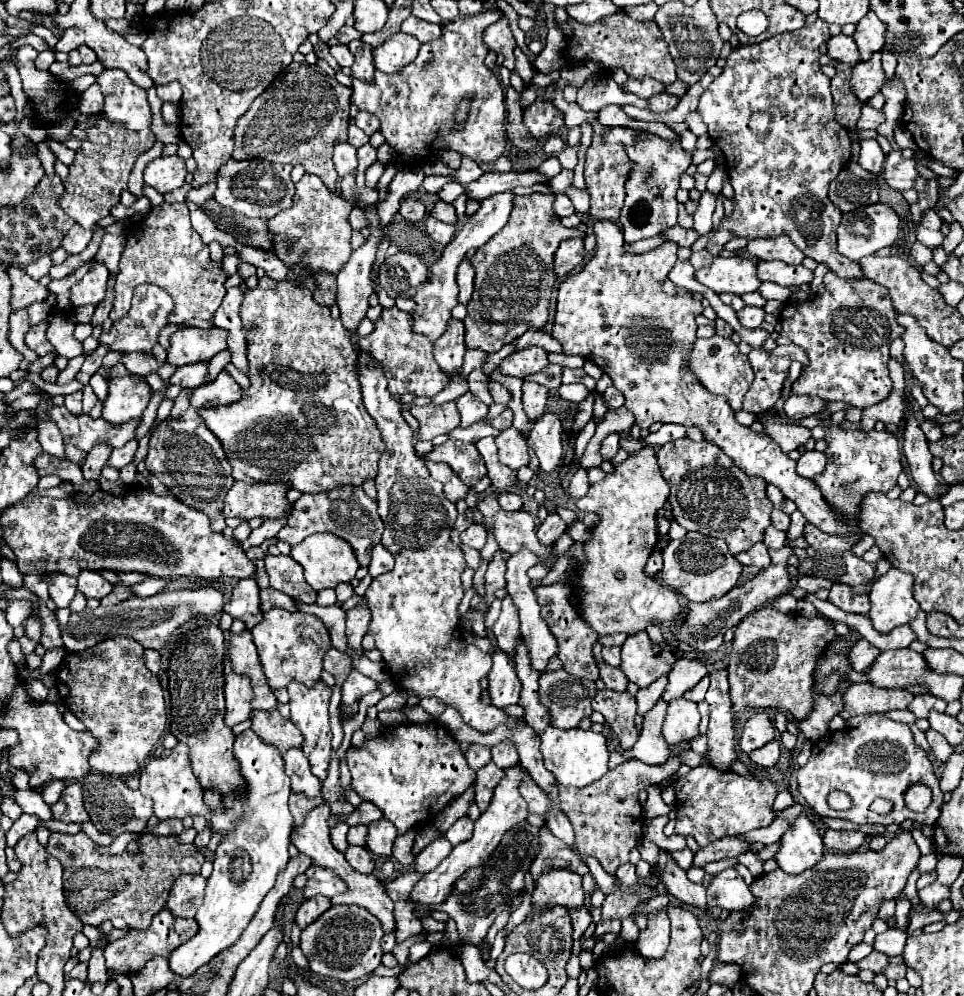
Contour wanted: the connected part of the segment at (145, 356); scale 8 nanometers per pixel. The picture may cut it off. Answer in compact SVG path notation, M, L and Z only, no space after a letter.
M128 353L122 357L122 365L130 371L130 373L136 373L136 375L148 375L148 373L158 373L166 385L168 385L168 379L170 375L176 371L176 367L170 367L170 363L164 363L160 365L152 353Z

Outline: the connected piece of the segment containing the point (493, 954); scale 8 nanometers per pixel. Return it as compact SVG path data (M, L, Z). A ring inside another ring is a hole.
M506 929L498 931L498 935L496 935L496 939L494 939L494 945L492 945L492 951L490 951L490 961L486 963L486 967L492 967L492 965L494 965L494 961L496 961L496 957L502 953L504 939L506 939Z

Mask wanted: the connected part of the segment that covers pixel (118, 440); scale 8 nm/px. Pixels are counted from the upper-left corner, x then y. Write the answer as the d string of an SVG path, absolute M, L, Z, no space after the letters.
M52 407L50 419L58 423L66 443L78 447L80 451L90 451L98 443L108 443L112 447L124 447L128 441L136 439L136 429L140 419L126 421L122 425L106 423L106 419L92 419L90 415L72 415L66 407Z

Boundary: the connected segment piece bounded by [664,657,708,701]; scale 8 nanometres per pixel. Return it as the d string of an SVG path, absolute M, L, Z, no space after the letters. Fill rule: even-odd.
M678 659L668 675L668 685L664 691L664 699L676 699L682 697L688 689L692 689L704 675L708 675L708 669L704 663L696 661L696 659Z

